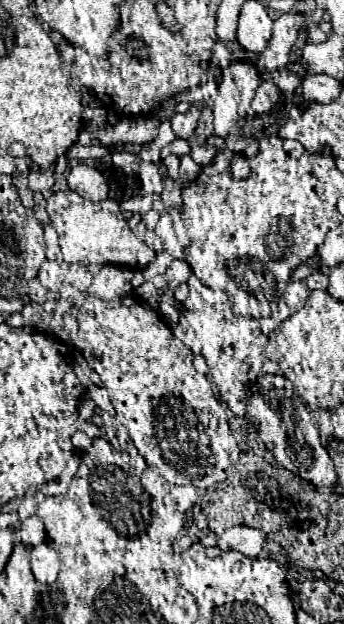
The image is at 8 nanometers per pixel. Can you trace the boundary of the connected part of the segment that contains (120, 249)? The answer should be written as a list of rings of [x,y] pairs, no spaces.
[[[57,190],[49,196],[47,214],[59,236],[63,262],[83,264],[83,266],[113,264],[133,270],[133,268],[145,268],[155,258],[155,250],[129,230],[116,200],[106,199],[93,204],[81,198],[73,190]]]

